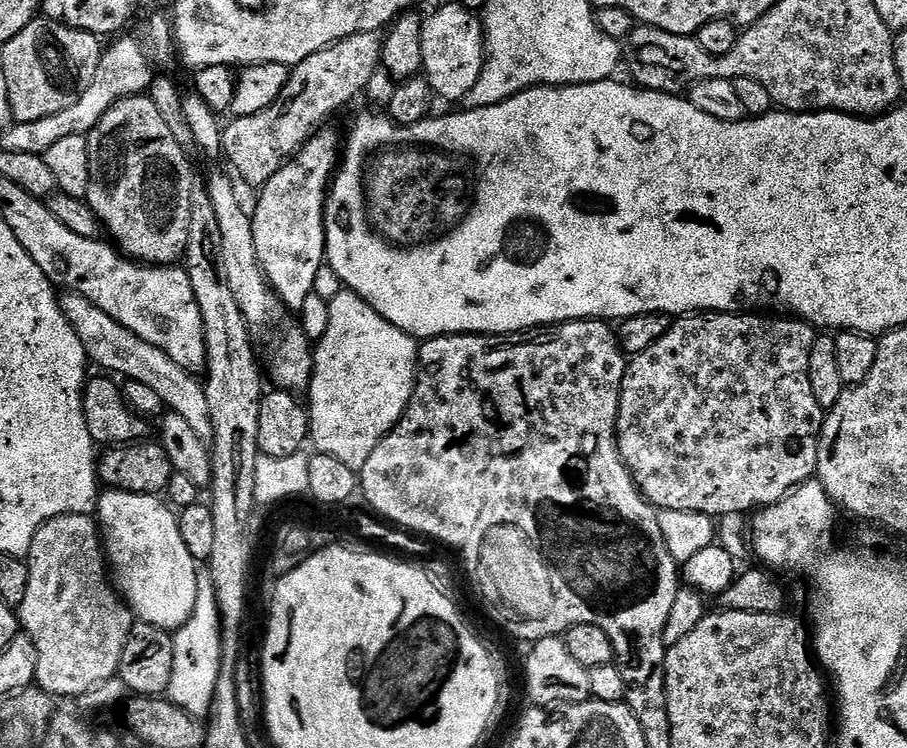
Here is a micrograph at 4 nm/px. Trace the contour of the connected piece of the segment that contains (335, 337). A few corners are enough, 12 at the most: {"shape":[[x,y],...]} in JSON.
{"shape":[[347,290],[328,301],[306,404],[359,470],[416,385],[416,337]]}

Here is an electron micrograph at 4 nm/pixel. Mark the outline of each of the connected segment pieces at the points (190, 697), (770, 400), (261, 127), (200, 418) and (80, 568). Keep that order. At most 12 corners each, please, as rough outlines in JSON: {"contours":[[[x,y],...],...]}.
{"contours":[[[209,567],[197,569],[195,606],[173,635],[166,698],[212,709],[223,629]],[[673,319],[627,361],[616,445],[657,510],[816,474],[813,325]],[[380,32],[288,73],[270,107],[229,119],[223,159],[253,189],[381,67]],[[76,292],[59,297],[89,361],[137,380],[204,445],[206,390],[170,354]],[[87,513],[35,532],[16,613],[35,685],[83,697],[136,623]]]}

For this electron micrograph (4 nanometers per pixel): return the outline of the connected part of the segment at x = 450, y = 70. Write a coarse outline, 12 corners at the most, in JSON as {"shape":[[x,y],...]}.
{"shape":[[459,2],[423,17],[422,75],[463,101],[484,65],[481,17]]}

